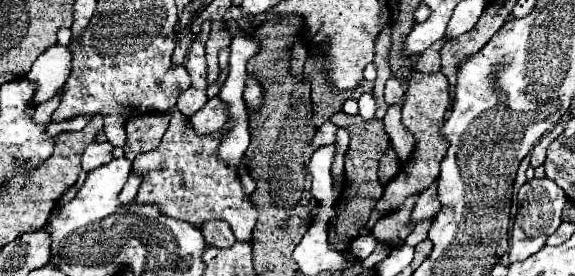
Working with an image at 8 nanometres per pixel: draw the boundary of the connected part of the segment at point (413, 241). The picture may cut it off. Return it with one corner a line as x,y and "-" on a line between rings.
421,222
421,226
415,226
415,230
405,238
405,244
409,244
409,246
417,246
421,240
427,238
429,228
431,228
431,222

